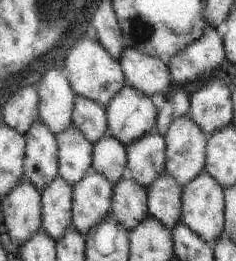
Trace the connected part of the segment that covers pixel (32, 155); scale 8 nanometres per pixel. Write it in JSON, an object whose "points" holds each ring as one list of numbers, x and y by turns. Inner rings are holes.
{"points":[[40,119,23,136,26,141,23,173,39,193,58,176,56,137]]}

